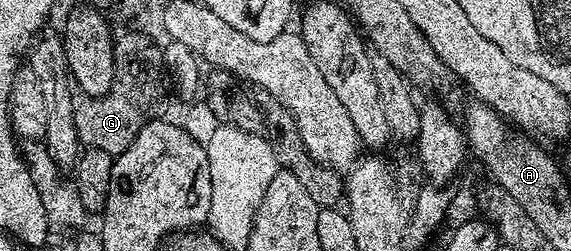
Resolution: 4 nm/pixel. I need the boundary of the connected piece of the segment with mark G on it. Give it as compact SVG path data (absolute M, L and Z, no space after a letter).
M138 33L128 34L126 41L126 77L122 77L122 75L115 76L112 87L102 97L87 97L85 95L76 95L72 99L72 119L76 119L76 131L78 132L78 140L87 149L99 149L100 151L108 151L109 153L115 155L122 153L125 149L127 149L127 147L130 146L132 139L136 139L136 135L140 131L140 127L144 127L147 121L151 120L153 113L150 112L152 112L153 109L157 107L158 100L160 100L161 97L166 93L165 87L162 86L162 77L164 81L164 74L166 73L166 61L164 58L162 58L163 46L161 44L157 45L157 43L154 42L150 37L141 37L141 35Z

